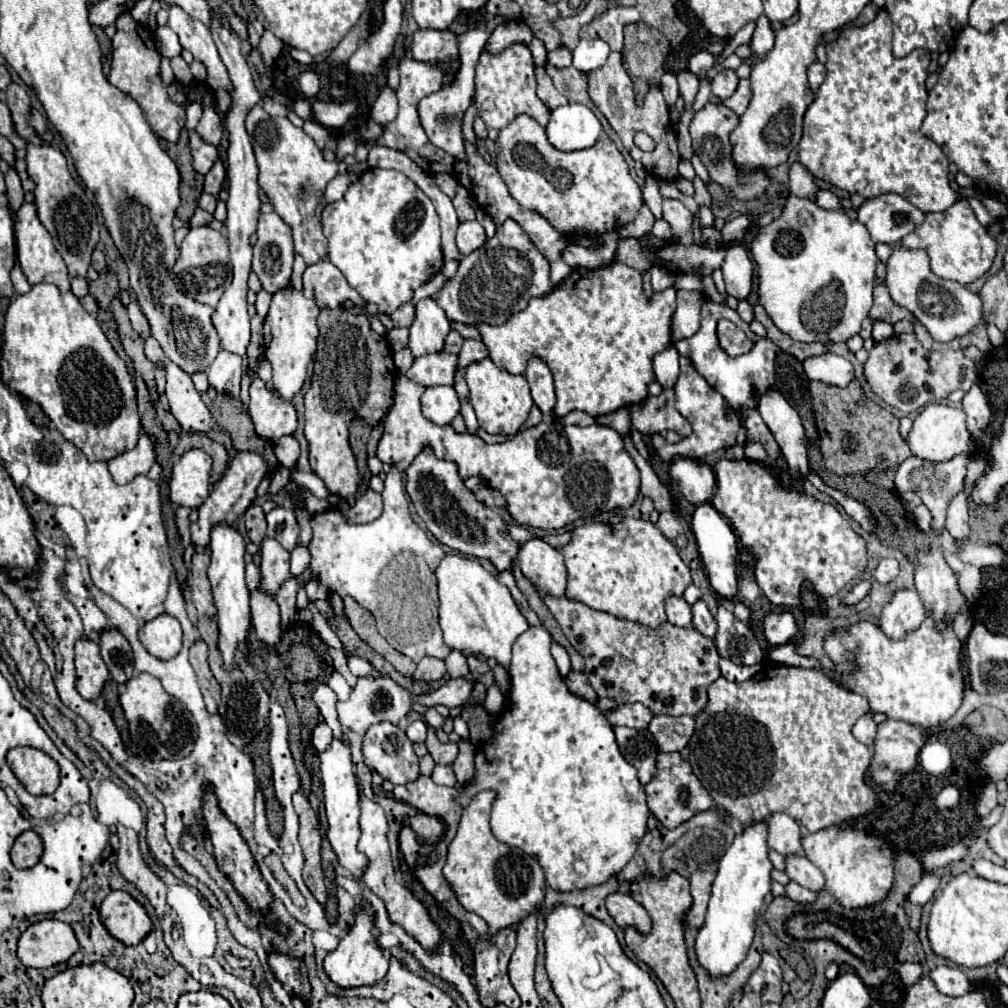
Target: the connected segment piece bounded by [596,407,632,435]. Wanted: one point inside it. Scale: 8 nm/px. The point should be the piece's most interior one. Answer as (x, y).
(620, 419)

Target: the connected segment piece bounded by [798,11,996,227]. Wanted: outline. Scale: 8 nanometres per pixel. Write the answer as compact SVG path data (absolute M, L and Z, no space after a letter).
M886 11L864 27L848 27L840 33L836 43L826 45L828 55L828 75L822 87L816 91L814 103L804 115L804 133L798 145L798 159L808 171L834 187L846 189L848 193L858 193L864 199L874 199L884 193L896 193L908 199L912 205L926 213L946 211L956 201L966 199L978 221L990 226L996 221L980 200L954 193L948 185L948 159L942 149L920 133L922 121L926 117L926 69L930 63L930 53L926 49L912 51L910 55L896 59L892 55L892 21Z

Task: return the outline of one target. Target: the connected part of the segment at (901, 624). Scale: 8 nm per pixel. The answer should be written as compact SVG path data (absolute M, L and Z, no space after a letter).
M900 589L884 607L880 629L886 633L888 639L904 639L908 633L916 631L924 619L926 611L922 611L922 601L918 599L918 593L910 589Z

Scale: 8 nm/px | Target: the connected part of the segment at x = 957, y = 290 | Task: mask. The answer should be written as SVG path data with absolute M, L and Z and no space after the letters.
M896 245L892 247L892 255L886 261L886 267L888 267L886 287L892 299L898 305L912 311L916 319L930 331L932 339L948 343L956 335L968 333L974 325L980 323L980 319L984 319L980 297L956 281L948 281L934 275L930 271L930 259L926 251L906 249L902 245Z

